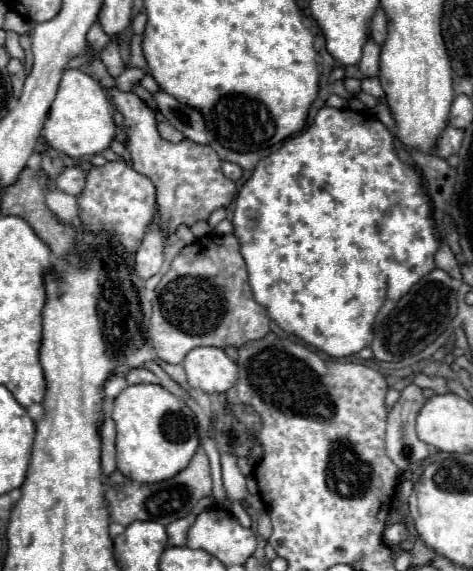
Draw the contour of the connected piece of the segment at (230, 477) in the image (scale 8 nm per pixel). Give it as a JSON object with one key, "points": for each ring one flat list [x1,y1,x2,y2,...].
{"points":[[221,452,221,468,223,468,223,486,225,486,225,492,227,492,229,500,247,502,253,508,261,510,263,508,263,502,259,500,259,496,251,496,247,492,245,476,241,474,241,470,237,466,237,456,235,454]]}

